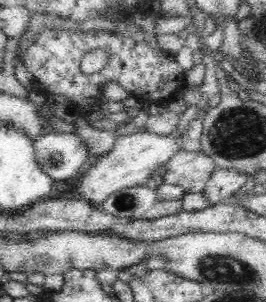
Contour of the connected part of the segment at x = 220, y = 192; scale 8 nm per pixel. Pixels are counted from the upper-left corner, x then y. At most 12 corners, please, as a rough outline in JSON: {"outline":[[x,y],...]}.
{"outline":[[230,169],[214,172],[204,197],[215,204],[230,197],[250,176]]}

